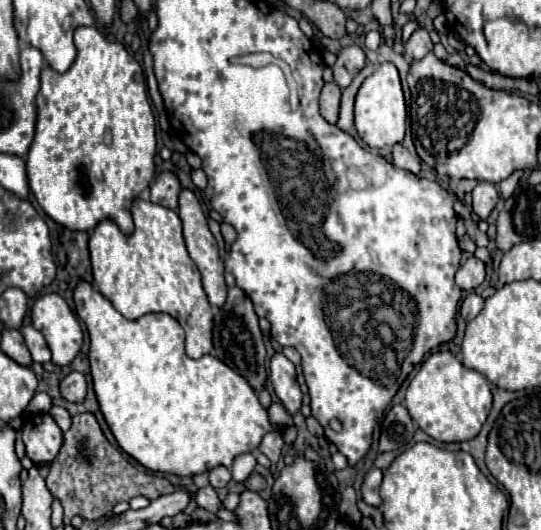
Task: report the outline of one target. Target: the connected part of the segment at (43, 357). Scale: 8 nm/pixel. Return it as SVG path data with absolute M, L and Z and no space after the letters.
M23 326L21 334L23 334L25 344L27 344L27 348L29 348L35 362L45 364L45 362L51 360L51 352L49 352L47 342L45 342L45 338L43 338L43 334L39 330L35 330L33 326Z

